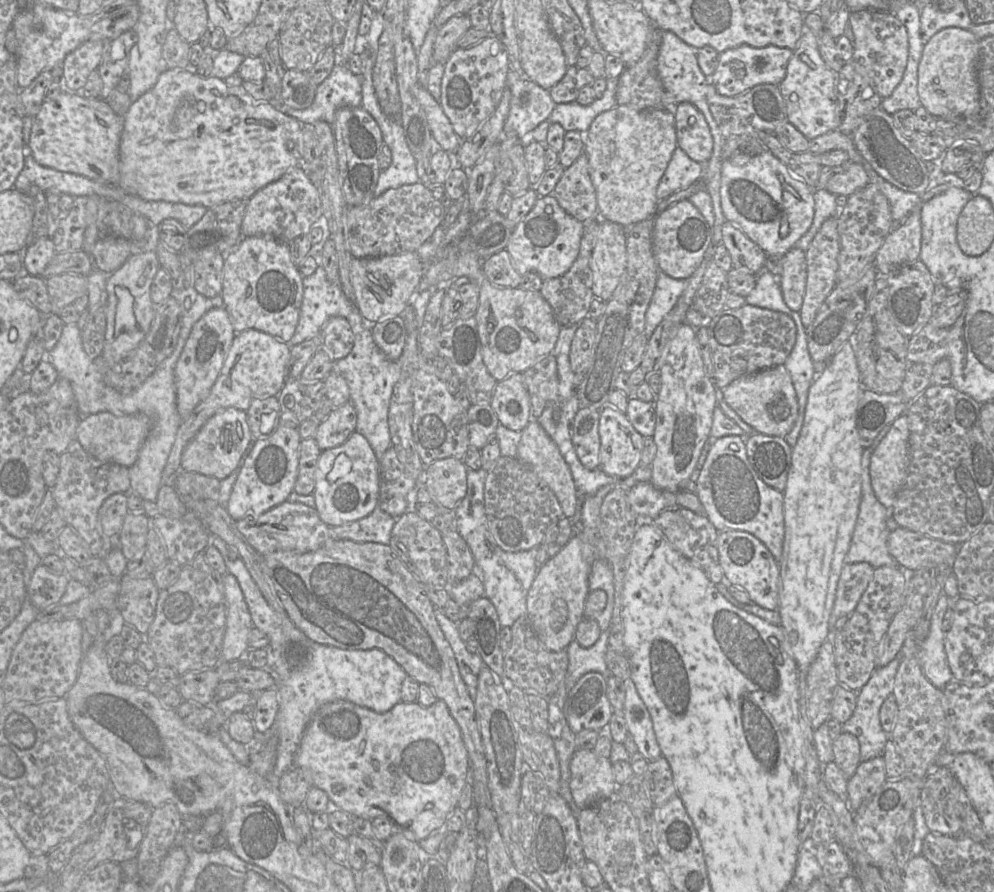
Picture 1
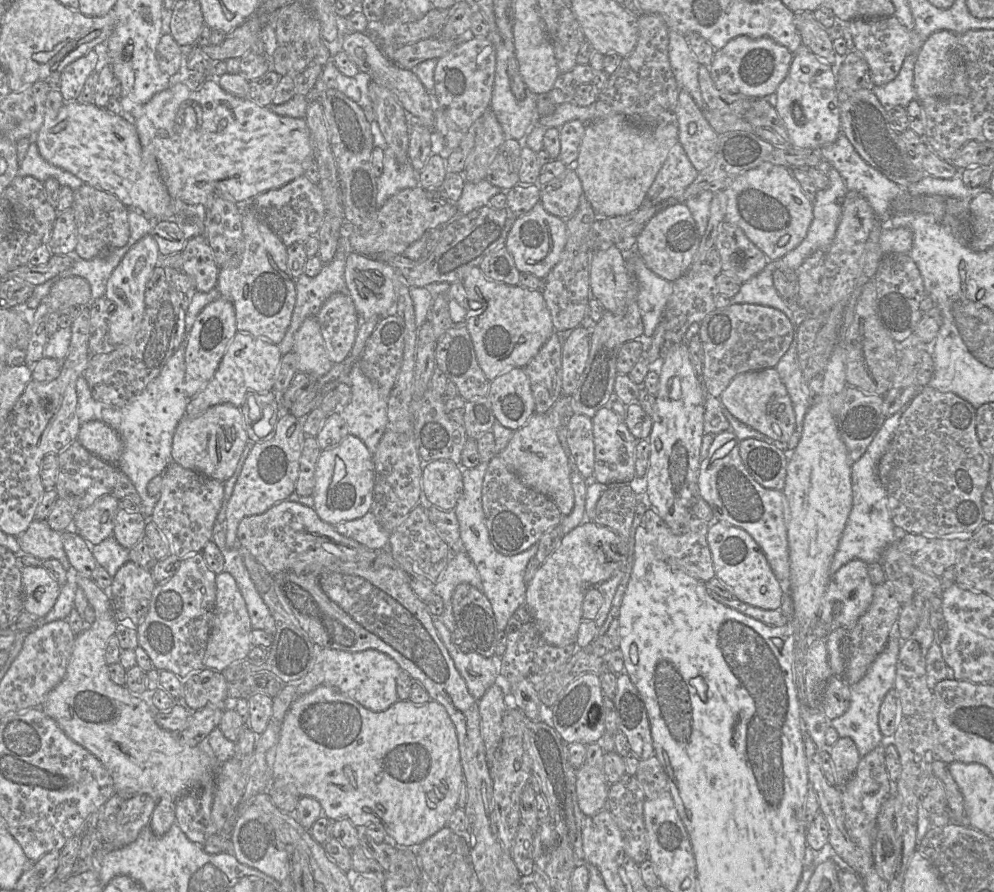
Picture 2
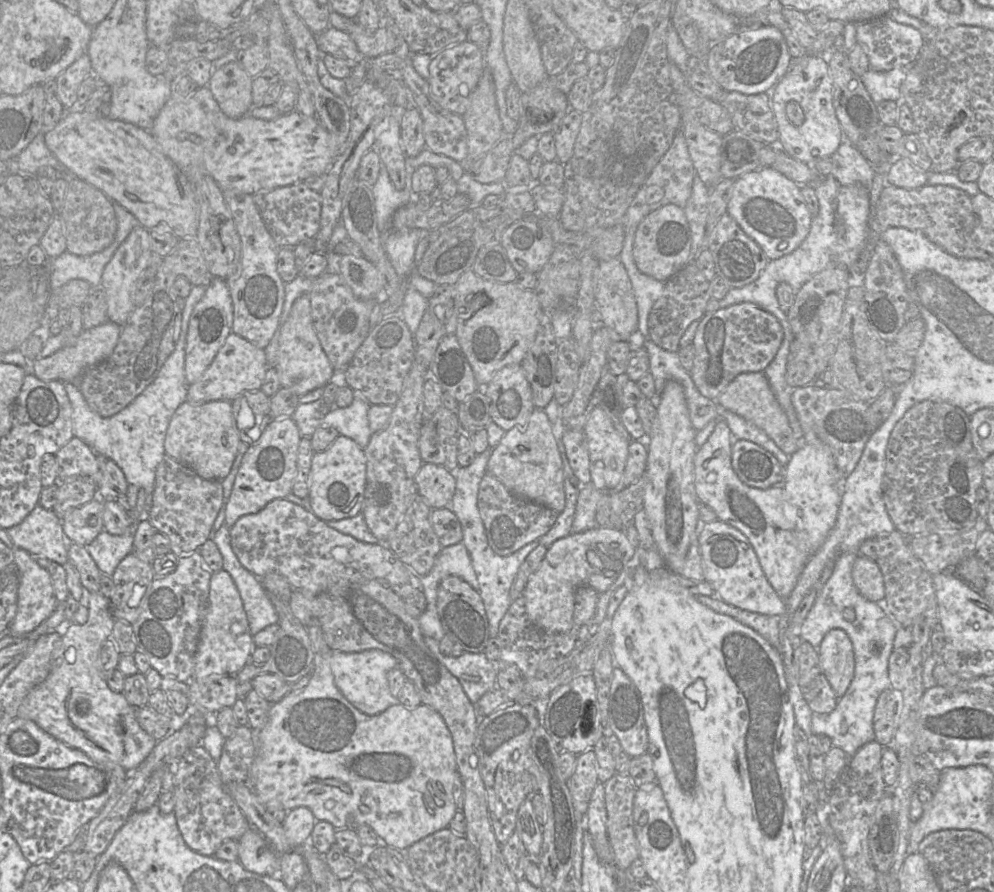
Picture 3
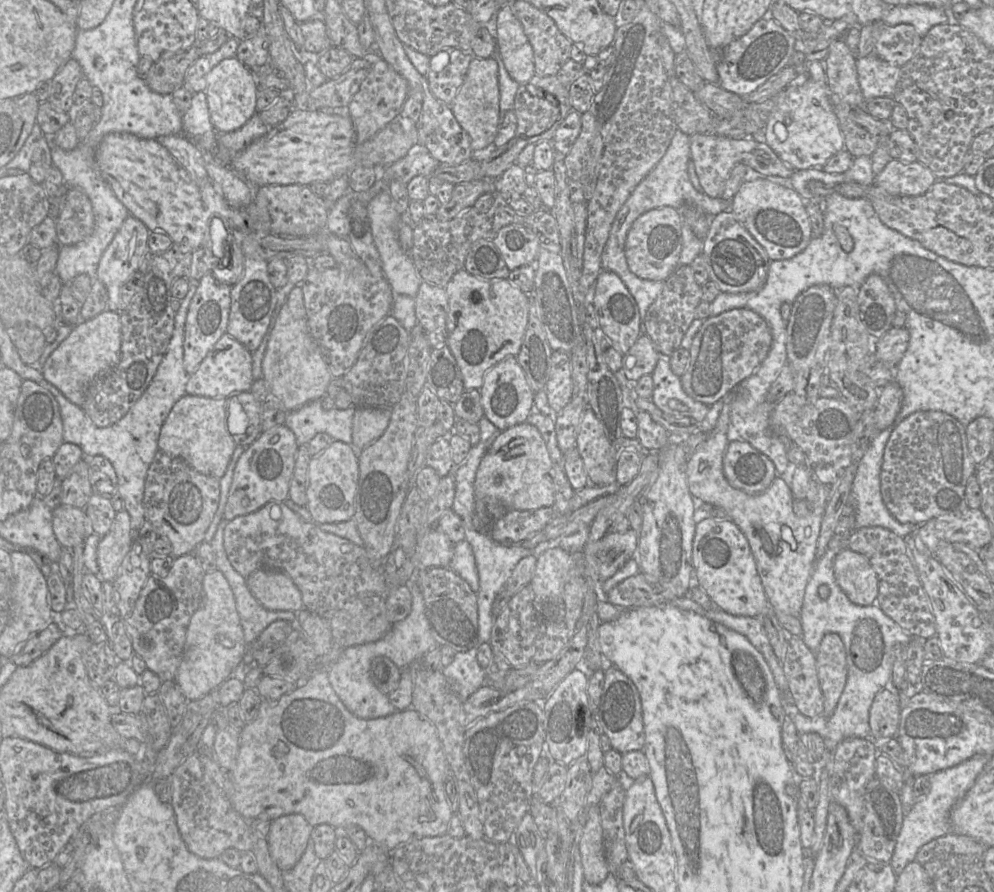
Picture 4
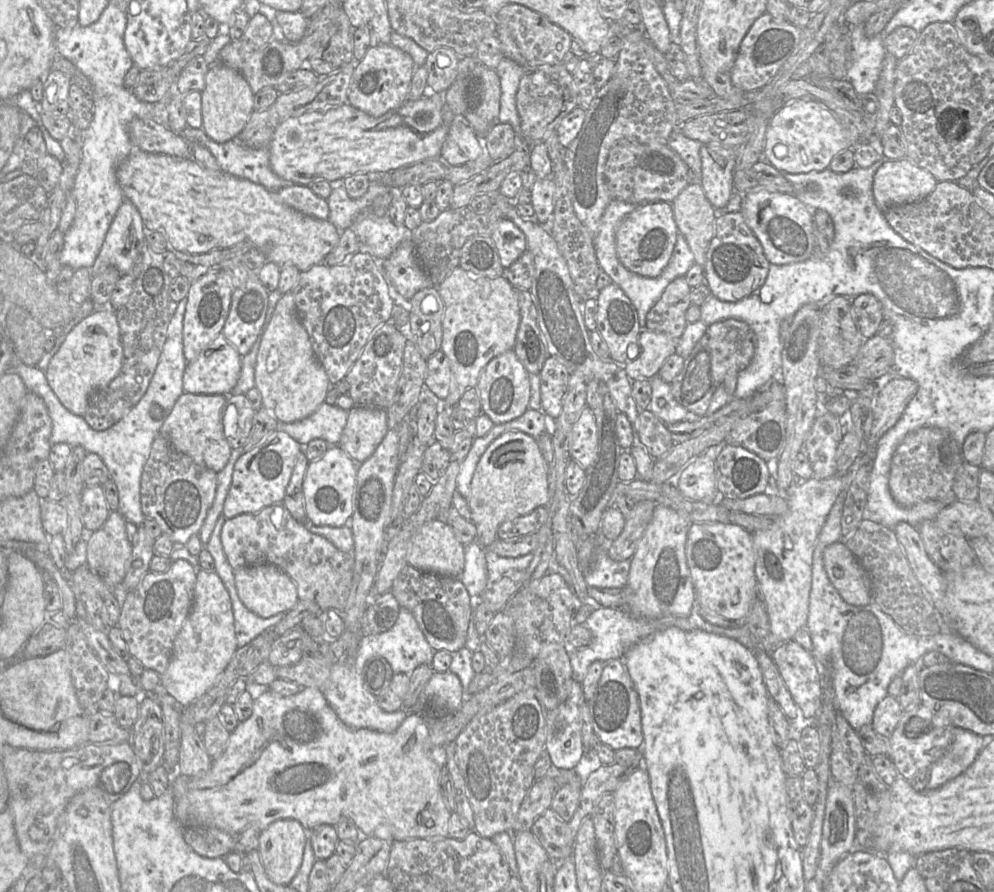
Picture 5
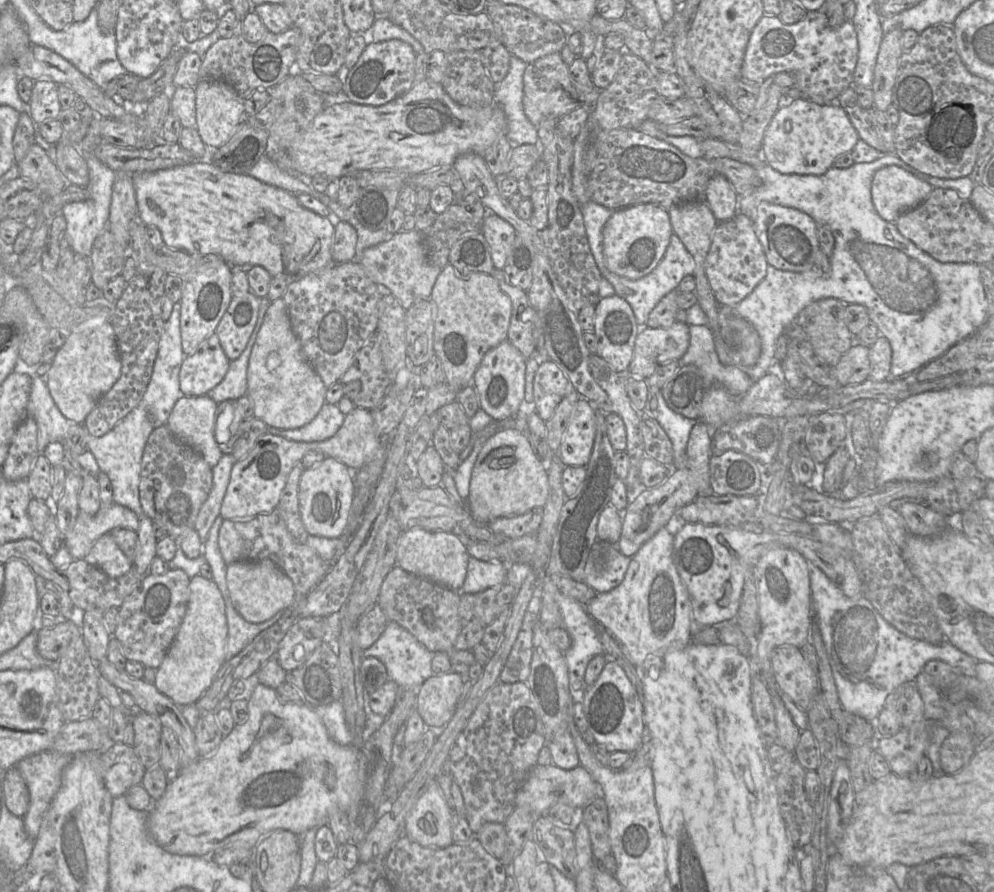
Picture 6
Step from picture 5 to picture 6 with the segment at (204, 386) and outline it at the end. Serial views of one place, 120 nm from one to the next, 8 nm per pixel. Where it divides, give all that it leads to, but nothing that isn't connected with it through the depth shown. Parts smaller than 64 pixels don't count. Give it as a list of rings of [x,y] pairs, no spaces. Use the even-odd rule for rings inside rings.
[[[216,333],[203,340],[192,355],[185,356],[180,372],[180,390],[185,396],[204,396],[225,377],[230,360]]]

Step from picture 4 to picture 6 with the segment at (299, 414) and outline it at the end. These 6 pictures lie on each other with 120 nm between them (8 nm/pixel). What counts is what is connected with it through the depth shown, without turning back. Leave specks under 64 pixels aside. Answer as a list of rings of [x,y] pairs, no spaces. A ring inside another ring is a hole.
[[[324,403],[315,418],[297,429],[268,427],[267,432],[292,441],[318,442],[332,437],[341,427],[345,415],[336,404]]]

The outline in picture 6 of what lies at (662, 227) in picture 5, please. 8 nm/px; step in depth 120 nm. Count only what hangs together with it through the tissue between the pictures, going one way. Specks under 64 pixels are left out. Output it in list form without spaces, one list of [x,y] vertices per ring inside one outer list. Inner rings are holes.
[[[645,203],[613,211],[602,233],[607,268],[619,276],[636,280],[648,275],[658,266],[670,243],[673,230],[667,209]]]

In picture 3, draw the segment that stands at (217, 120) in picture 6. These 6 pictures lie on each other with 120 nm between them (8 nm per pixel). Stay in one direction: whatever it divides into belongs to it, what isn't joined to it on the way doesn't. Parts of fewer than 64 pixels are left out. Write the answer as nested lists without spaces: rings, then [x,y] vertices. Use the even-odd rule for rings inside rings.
[[[238,61],[213,70],[208,87],[229,118],[241,118],[253,107],[252,79]]]

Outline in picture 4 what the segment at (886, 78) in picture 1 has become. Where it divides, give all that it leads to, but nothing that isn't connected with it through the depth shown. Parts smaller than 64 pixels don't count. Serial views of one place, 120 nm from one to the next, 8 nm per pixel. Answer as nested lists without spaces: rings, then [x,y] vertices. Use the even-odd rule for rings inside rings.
[[[884,22],[877,23],[879,36],[875,42],[874,53],[890,64],[904,66],[919,50],[922,37],[910,24],[889,26]]]

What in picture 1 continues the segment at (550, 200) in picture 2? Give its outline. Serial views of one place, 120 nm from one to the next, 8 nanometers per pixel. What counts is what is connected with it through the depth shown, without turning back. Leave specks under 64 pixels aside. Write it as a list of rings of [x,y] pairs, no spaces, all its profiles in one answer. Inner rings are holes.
[[[584,152],[565,168],[550,195],[567,214],[580,222],[595,218],[597,197],[589,173],[588,157]]]

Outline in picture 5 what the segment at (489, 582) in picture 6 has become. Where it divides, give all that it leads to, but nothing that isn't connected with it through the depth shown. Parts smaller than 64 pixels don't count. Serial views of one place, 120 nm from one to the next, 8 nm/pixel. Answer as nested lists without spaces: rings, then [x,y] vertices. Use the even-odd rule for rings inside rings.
[[[478,541],[464,546],[465,564],[458,577],[472,598],[479,598],[487,585],[485,548]]]

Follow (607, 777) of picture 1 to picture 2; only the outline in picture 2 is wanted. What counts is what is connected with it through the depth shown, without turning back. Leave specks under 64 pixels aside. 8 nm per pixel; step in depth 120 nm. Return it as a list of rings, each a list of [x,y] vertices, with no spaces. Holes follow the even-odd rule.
[[[582,764],[576,770],[575,794],[581,811],[592,816],[606,808],[610,784],[602,769]]]

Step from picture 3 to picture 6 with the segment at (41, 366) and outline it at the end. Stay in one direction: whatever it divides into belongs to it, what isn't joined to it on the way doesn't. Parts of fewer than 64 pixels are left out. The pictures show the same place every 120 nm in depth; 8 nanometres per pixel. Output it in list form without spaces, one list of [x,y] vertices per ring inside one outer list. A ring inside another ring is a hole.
[[[111,322],[86,332],[71,331],[64,345],[58,349],[47,376],[39,376],[47,384],[50,395],[65,418],[83,424],[95,407],[98,399],[108,392],[121,374],[121,361],[115,341],[115,332]]]

